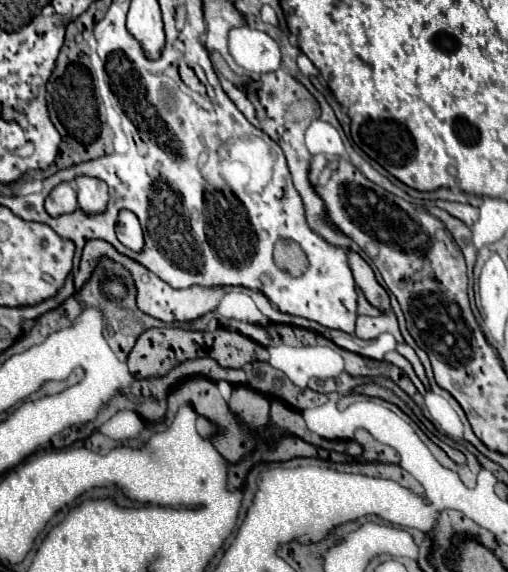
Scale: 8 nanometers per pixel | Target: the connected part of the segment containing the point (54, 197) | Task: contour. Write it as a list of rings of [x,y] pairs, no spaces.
[[[61,182],[49,192],[49,196],[45,198],[45,210],[51,216],[59,216],[59,214],[77,210],[77,194],[71,182]]]

